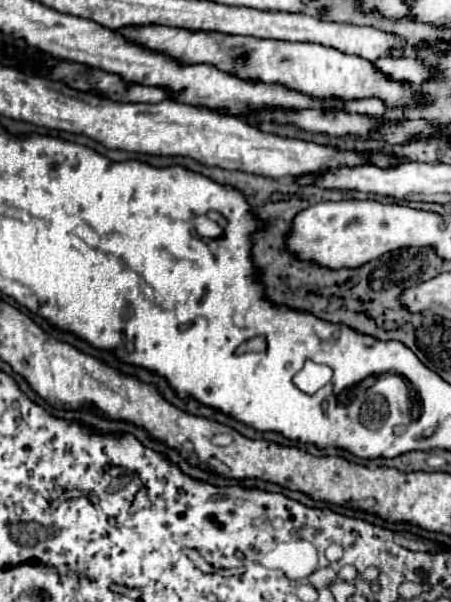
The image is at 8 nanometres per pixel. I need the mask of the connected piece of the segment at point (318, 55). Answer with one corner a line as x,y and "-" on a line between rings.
143,25
121,29
127,39
143,43
153,51
163,51
181,63
211,63
221,71
235,73
243,79
259,79
263,83
281,83
289,89
313,95
317,99
341,97
341,99
361,99
379,97
389,107
399,107
415,99
413,87
407,83
395,83
375,71
373,63
357,55
345,55
333,47
323,47
315,43
287,43
275,39
255,39
241,35
223,35
213,31
187,31
163,25

